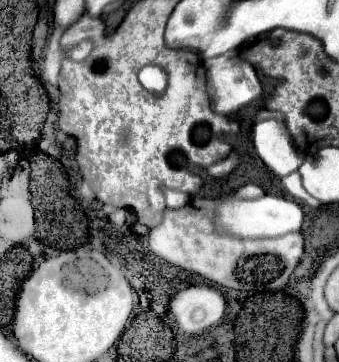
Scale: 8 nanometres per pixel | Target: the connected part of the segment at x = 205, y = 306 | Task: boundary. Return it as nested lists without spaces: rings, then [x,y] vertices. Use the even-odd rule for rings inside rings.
[[[210,286],[184,288],[170,300],[170,312],[174,314],[178,328],[190,336],[202,336],[208,328],[218,326],[224,308],[224,296]]]

